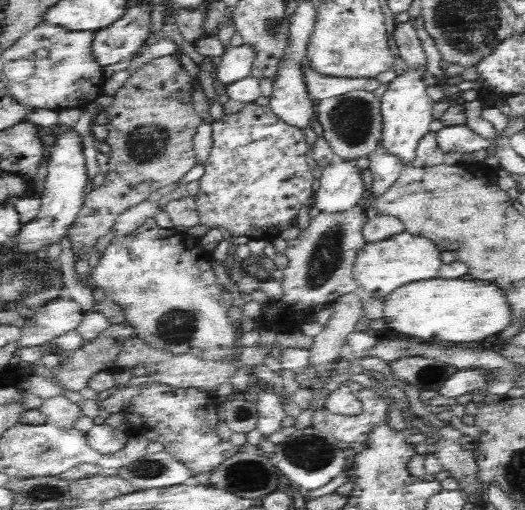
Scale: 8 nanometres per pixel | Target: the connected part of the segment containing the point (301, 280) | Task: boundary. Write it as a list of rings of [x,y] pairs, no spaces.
[[[363,204],[337,212],[323,210],[310,218],[309,226],[295,240],[287,242],[285,255],[289,264],[282,271],[283,280],[280,282],[283,292],[279,300],[266,304],[267,312],[260,316],[262,322],[257,322],[261,330],[273,331],[277,336],[283,332],[303,332],[301,326],[305,322],[315,322],[314,306],[332,306],[337,298],[361,293],[352,278],[352,267],[359,250],[367,243],[362,230],[368,220]]]

